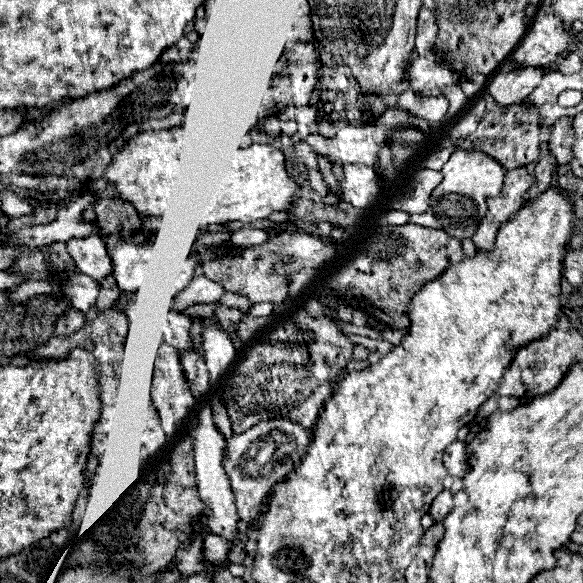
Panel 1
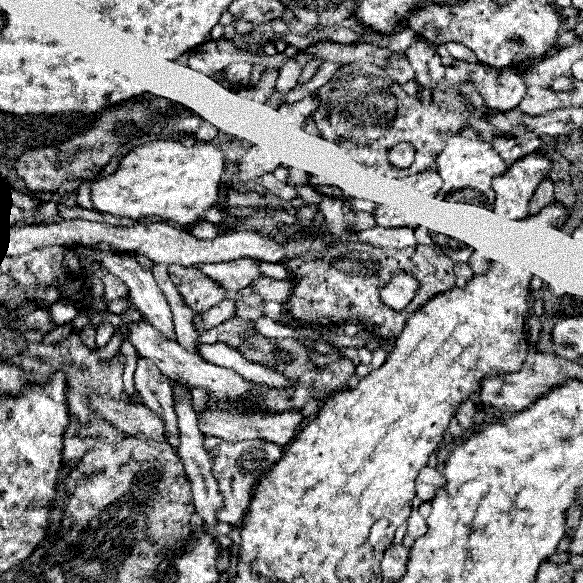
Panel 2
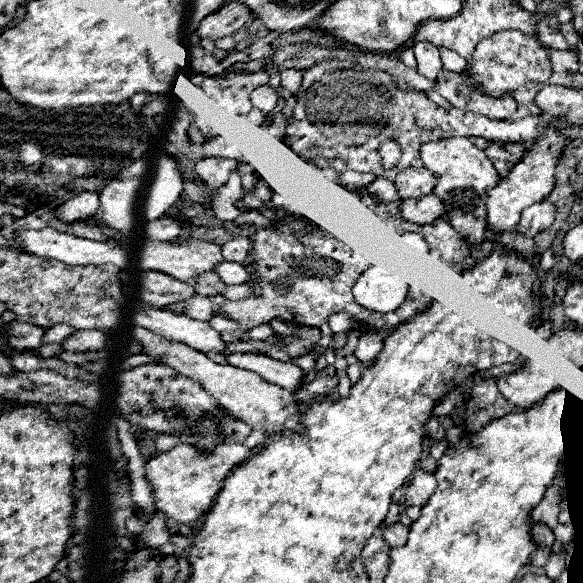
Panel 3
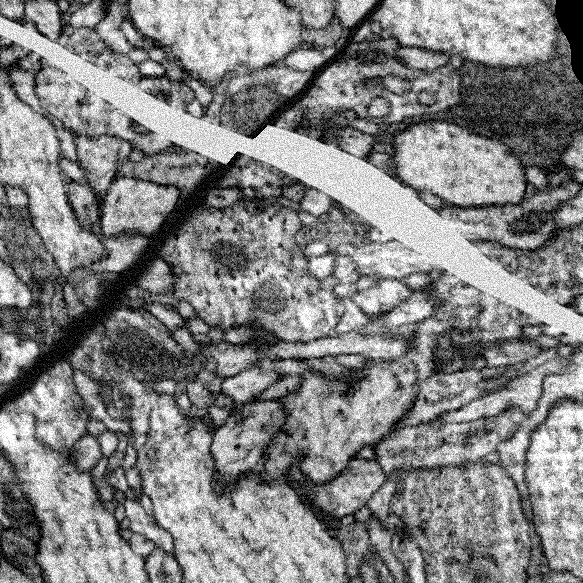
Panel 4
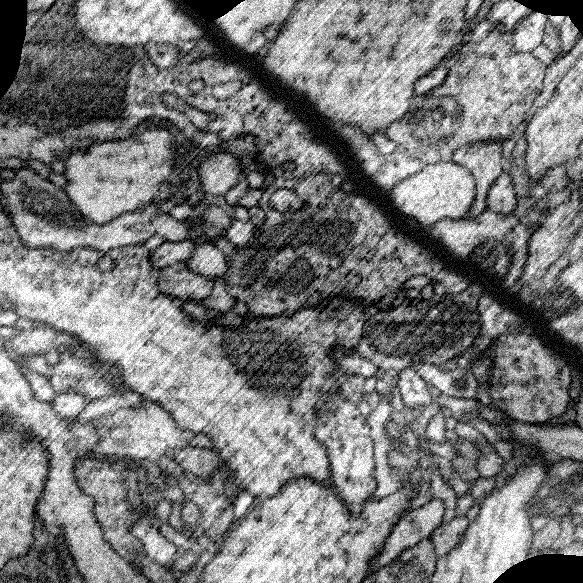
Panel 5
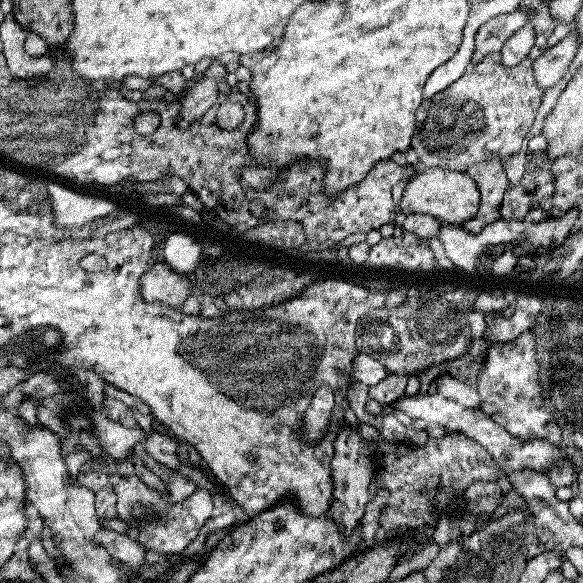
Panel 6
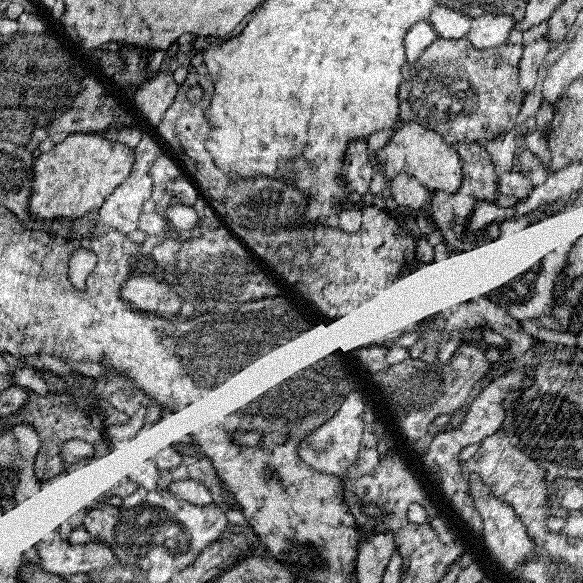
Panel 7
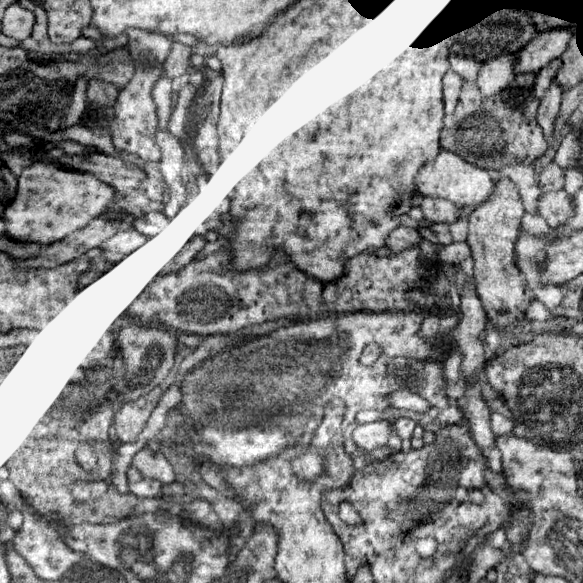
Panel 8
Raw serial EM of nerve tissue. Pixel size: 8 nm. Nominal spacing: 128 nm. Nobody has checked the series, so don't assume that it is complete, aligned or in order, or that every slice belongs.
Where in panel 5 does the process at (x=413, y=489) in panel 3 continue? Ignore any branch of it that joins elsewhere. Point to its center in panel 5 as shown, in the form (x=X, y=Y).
(x=418, y=525)

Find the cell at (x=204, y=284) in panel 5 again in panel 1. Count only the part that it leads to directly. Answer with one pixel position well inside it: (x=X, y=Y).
(x=259, y=276)

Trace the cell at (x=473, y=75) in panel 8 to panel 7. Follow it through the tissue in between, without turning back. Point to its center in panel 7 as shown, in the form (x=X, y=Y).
(x=448, y=23)

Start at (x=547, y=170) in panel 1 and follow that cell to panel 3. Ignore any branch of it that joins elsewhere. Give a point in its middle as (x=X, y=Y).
(x=536, y=218)

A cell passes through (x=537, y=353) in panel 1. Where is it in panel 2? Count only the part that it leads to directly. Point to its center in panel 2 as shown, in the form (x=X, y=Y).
(x=510, y=394)

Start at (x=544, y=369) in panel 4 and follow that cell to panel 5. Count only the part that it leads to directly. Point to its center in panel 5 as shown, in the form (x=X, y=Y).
(x=70, y=404)

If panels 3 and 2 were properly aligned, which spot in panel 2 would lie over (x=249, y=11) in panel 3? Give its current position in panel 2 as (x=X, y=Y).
(x=274, y=3)

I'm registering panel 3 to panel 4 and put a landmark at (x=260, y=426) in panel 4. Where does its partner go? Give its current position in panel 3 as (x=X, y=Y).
(x=278, y=417)

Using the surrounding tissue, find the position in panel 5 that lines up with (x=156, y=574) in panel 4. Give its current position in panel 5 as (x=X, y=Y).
(x=420, y=552)

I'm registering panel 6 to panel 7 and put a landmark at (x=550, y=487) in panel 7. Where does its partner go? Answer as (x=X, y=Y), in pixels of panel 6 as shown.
(x=567, y=451)

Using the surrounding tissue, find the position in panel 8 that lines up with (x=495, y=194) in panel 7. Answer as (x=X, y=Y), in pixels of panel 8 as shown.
(x=523, y=207)

